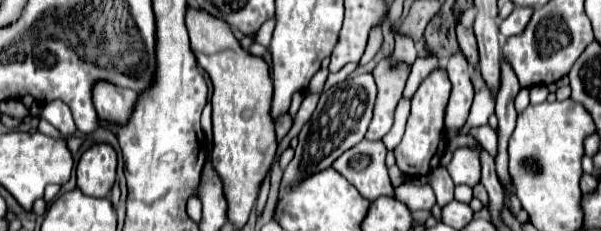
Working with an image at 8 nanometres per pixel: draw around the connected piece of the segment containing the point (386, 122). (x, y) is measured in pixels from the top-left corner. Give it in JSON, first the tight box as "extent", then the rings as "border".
{"extent":[366,55,410,141],"border":[[[390,55],[376,65],[372,75],[378,85],[378,99],[376,99],[376,107],[374,107],[374,119],[366,133],[366,137],[370,141],[382,139],[390,131],[392,119],[394,119],[394,109],[402,97],[404,85],[410,75],[410,65],[398,63],[392,67],[392,55]]]}

